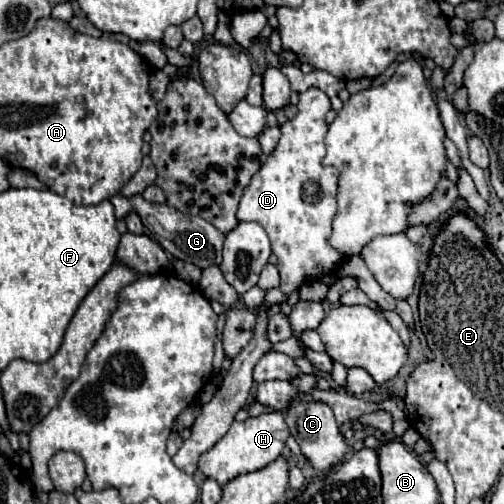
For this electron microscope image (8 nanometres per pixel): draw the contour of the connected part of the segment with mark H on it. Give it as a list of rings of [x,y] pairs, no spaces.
[[[265,412],[259,418],[247,418],[245,422],[233,422],[229,432],[199,458],[199,470],[225,486],[239,474],[259,470],[273,462],[285,452],[285,440],[289,438],[289,428],[281,412]]]

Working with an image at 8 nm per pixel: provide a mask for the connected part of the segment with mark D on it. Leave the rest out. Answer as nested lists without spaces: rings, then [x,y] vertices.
[[[309,88],[299,96],[297,108],[295,118],[279,126],[281,138],[275,150],[243,188],[237,208],[239,222],[257,222],[265,228],[271,240],[271,250],[277,256],[277,268],[281,274],[279,288],[285,296],[301,284],[333,272],[333,268],[337,268],[343,260],[343,256],[327,244],[327,238],[331,236],[331,222],[337,212],[339,188],[339,170],[323,166],[321,162],[325,156],[323,140],[329,130],[325,116],[331,110],[331,102],[325,92]]]

